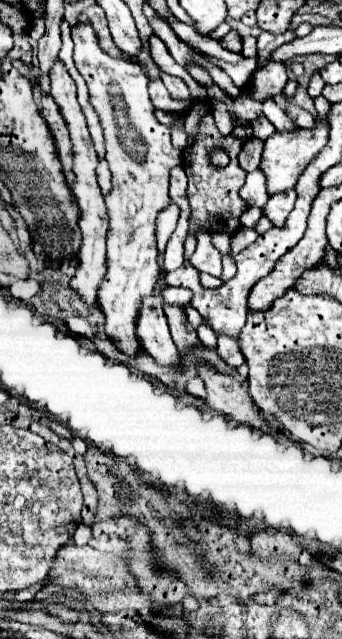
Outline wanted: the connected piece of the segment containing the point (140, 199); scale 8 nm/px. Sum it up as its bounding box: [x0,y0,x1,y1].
[72,24,182,356]

